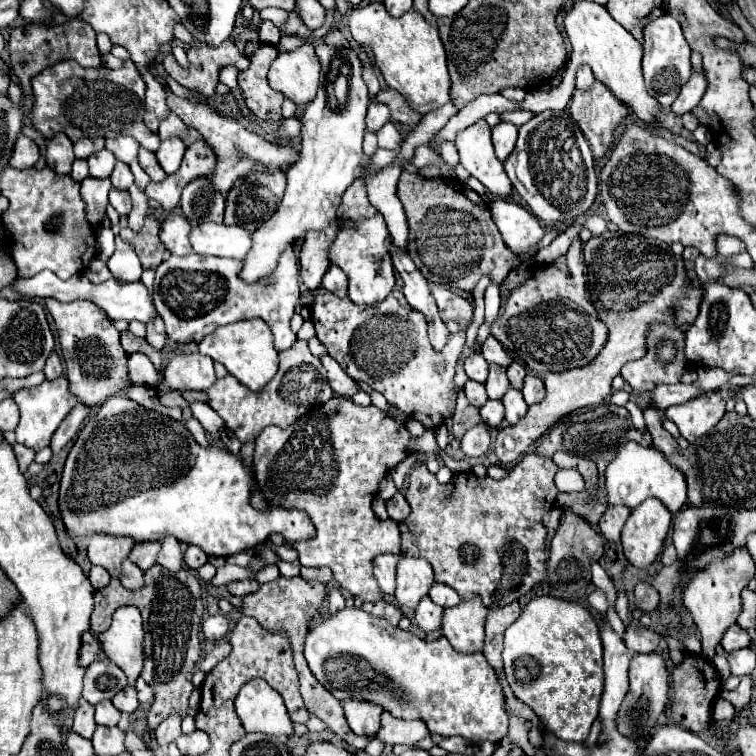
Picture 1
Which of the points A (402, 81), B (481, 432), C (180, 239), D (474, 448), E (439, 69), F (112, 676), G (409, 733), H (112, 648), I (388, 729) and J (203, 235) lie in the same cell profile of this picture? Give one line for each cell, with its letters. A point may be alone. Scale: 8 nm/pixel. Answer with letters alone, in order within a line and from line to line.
A E
B D
C
F
G I
H
J

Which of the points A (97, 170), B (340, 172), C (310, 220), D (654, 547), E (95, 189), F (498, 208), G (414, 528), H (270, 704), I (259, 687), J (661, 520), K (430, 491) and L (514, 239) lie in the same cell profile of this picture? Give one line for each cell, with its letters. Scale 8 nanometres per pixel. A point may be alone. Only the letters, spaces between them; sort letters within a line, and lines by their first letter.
A
B C
D J
E
F L
G K
H I

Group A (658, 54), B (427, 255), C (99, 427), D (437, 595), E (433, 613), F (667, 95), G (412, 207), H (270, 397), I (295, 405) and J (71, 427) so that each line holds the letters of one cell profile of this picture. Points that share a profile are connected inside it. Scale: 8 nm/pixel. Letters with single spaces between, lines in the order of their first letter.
A F
B G
C
D
E
H I
J

